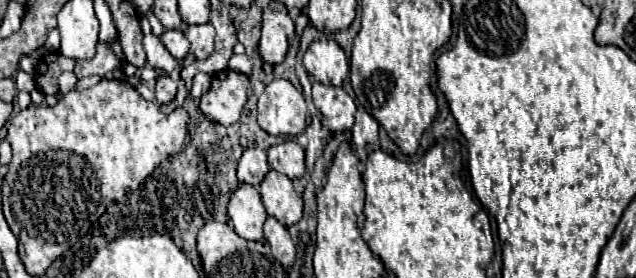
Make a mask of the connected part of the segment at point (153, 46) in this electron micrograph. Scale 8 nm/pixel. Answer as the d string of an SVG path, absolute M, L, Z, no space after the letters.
M145 36L143 40L143 46L145 46L145 52L147 52L147 64L163 74L171 74L173 68L177 66L177 60L169 54L169 50L161 44L159 36Z

